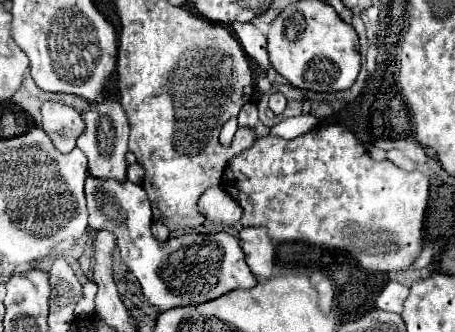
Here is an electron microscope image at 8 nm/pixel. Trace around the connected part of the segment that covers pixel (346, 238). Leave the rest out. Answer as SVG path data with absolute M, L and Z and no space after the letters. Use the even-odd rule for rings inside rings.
M326 123L319 126L315 127L313 131L305 133L305 135L293 139L293 141L285 141L281 137L267 135L263 139L257 139L251 149L243 151L239 157L235 157L231 161L231 167L225 171L223 187L243 207L241 225L243 227L261 227L261 225L265 225L269 229L269 237L275 243L305 241L305 243L313 243L313 245L319 245L319 247L335 247L335 249L349 251L365 269L371 269L371 271L383 271L385 273L385 271L409 269L415 263L415 259L419 257L421 249L423 249L423 219L425 219L427 201L429 201L429 179L421 171L403 171L403 169L399 169L397 165L393 165L387 159L385 161L371 159L367 149L357 141L357 137L347 127L337 123Z

